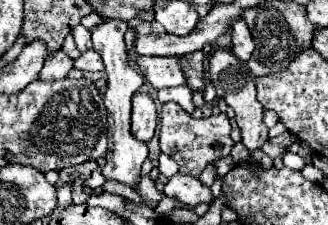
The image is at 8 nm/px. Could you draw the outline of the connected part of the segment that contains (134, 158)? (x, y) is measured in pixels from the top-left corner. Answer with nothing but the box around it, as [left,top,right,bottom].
[92,18,148,190]

